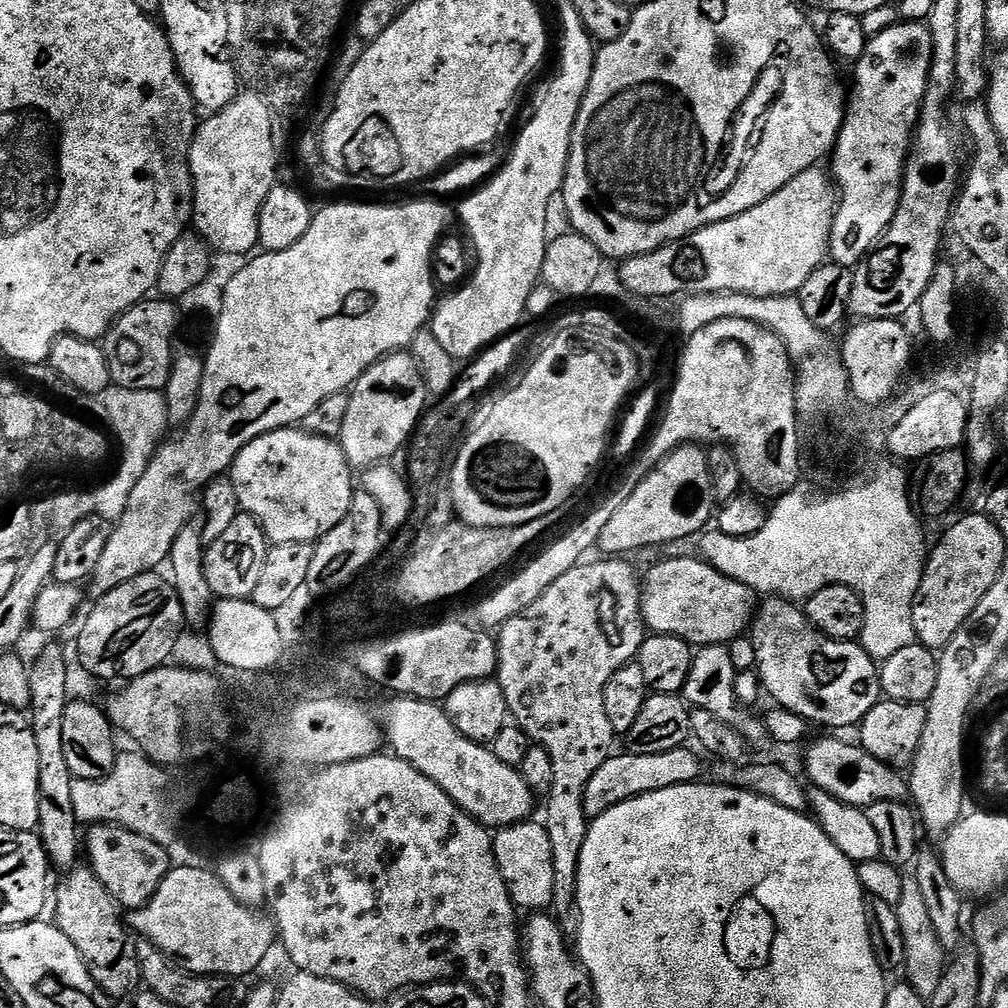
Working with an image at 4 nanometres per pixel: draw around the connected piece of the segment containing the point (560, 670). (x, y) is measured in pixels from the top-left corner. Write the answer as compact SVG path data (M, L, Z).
M600 558L597 564L588 564L589 562L581 563L575 568L566 570L566 574L562 574L562 578L558 578L558 582L554 582L554 586L550 586L550 590L546 590L546 594L542 594L542 598L538 598L538 602L534 602L534 606L530 606L526 610L522 610L522 614L518 614L514 618L510 618L506 623L500 625L498 629L498 683L502 694L506 698L506 706L508 707L508 715L514 721L514 724L522 729L528 735L533 745L542 747L546 750L546 754L550 754L550 762L554 766L554 774L552 775L552 788L548 791L546 803L548 803L548 817L542 820L545 830L550 834L550 847L554 854L554 898L552 899L552 908L554 909L555 919L558 921L560 928L565 934L565 937L575 938L580 929L580 911L578 910L578 898L576 897L576 883L578 882L578 866L582 858L582 846L586 843L586 834L588 833L588 825L590 817L586 814L586 806L584 805L584 795L586 794L586 786L590 782L590 778L594 778L594 774L598 770L598 766L602 766L602 762L606 762L609 756L613 755L614 748L612 743L617 743L617 733L612 731L610 726L610 718L606 718L606 702L604 701L604 691L606 690L606 682L610 682L610 678L614 678L614 674L618 674L618 670L622 670L622 666L633 663L640 655L640 647L644 645L646 639L646 625L644 623L644 610L642 607L642 580L634 569L628 565L629 561L624 558Z

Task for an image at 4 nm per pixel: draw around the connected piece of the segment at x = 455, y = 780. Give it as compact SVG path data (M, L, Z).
M392 698L384 708L382 731L386 744L395 755L407 762L414 770L421 772L430 782L434 782L454 803L475 820L492 830L509 828L512 824L523 824L533 815L534 793L522 778L519 767L506 765L495 756L491 747L466 738L455 726L448 713L439 703L431 700Z

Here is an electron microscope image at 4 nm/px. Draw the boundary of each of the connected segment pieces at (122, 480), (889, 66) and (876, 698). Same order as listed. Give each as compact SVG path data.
M109 385L100 398L102 406L112 424L122 448L122 464L116 478L118 486L116 492L110 498L123 508L128 505L130 490L138 484L138 481L152 461L153 455L159 448L164 432L167 429L166 404L163 391L134 390L128 387Z
M897 22L892 25L892 27L887 28L886 30L882 30L876 36L871 37L869 39L868 45L866 46L866 50L862 54L862 58L860 60L855 61L854 68L856 68L856 81L852 84L852 92L850 88L850 95L846 100L846 107L844 110L844 121L842 122L842 126L840 127L840 133L838 134L838 138L836 139L836 147L832 149L830 153L830 161L832 160L832 168L830 167L830 175L838 189L838 207L836 210L836 217L834 218L834 222L832 223L832 237L830 238L830 242L828 243L830 249L830 260L831 263L841 264L843 268L847 268L849 270L855 269L856 265L860 263L861 260L864 259L865 256L868 255L869 252L872 251L873 246L880 241L880 235L883 234L885 230L890 226L890 222L894 218L894 214L898 210L898 202L900 201L900 182L904 174L904 165L908 159L908 154L910 151L910 145L914 139L914 129L920 119L920 109L924 105L924 94L928 89L928 79L930 78L930 66L932 65L932 39L930 38L930 30L928 29L927 23L924 22Z
M768 598L763 602L750 625L750 639L756 651L755 671L763 691L767 695L769 692L779 707L813 725L859 725L882 699L877 661L871 660L859 643L824 636L793 601Z

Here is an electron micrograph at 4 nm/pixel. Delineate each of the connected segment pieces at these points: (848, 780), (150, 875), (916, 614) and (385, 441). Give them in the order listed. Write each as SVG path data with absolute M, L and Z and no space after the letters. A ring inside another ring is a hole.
M822 738L816 741L806 752L806 772L813 783L815 789L826 791L836 797L846 805L856 808L867 808L874 802L880 801L905 801L910 794L910 786L907 779L897 769L891 765L874 758L859 745L850 745L836 738Z
M93 823L86 832L86 856L87 852L96 876L124 910L147 907L170 871L165 845L119 824Z
M983 514L964 516L931 549L924 565L924 577L913 599L913 624L916 638L925 648L944 648L950 638L970 618L974 606L982 602L986 590L994 586L994 578L1006 562L1006 537Z
M411 351L393 352L367 368L350 389L350 407L338 441L353 469L365 470L391 461L391 456L413 439L425 415L427 400L430 400L430 393L420 364Z

